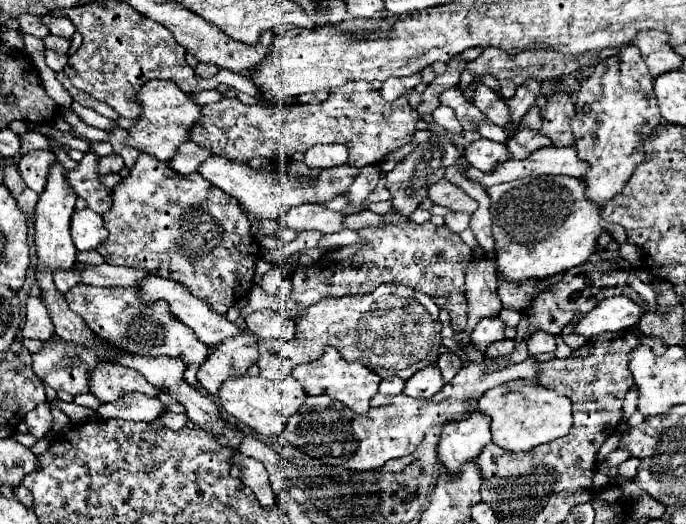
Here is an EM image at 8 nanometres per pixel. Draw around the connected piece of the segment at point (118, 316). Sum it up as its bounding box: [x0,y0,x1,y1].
[64,284,210,364]

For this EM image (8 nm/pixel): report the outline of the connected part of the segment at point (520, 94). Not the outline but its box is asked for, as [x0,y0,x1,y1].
[506,80,542,124]

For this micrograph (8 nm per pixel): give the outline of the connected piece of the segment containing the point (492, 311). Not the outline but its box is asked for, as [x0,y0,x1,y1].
[458,248,502,340]

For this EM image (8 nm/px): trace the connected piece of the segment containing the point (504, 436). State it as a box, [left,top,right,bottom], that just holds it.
[478,384,572,452]

